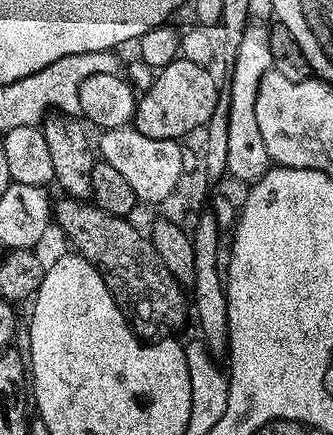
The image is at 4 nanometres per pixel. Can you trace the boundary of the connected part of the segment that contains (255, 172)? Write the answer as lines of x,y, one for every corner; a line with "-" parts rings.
248,24
238,46
237,59
230,70
232,84
229,96
229,160
227,173
251,184
270,169
268,153
258,132
258,116
254,116
254,104
258,100
258,84
267,70
272,69
270,60
269,27
264,24

